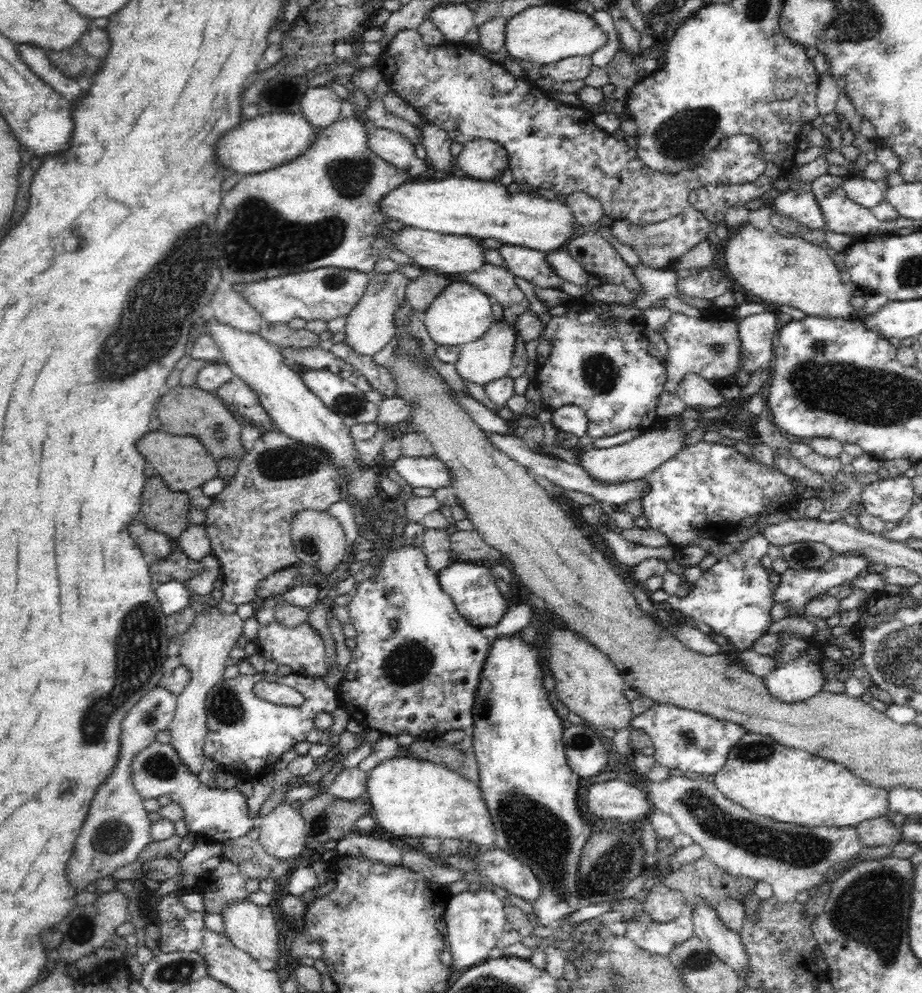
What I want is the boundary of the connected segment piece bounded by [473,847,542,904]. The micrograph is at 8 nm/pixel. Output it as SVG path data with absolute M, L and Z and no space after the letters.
M494 847L473 858L476 872L489 883L533 904L540 896L542 883L520 859Z

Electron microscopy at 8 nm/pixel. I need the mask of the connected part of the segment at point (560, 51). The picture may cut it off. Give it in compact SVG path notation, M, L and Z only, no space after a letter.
M535 5L511 16L505 28L505 51L512 60L548 65L570 56L591 56L605 46L607 35L592 16L555 5Z

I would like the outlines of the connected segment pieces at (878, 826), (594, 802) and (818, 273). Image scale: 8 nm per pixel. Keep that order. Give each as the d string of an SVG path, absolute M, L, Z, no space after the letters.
M889 815L864 820L856 824L859 839L862 847L878 848L878 846L893 846L902 841L901 829L897 828L890 820Z
M619 779L594 783L587 789L584 805L590 814L601 818L618 818L621 822L650 816L655 806L648 795L636 786Z
M746 224L728 234L724 260L738 284L762 300L774 302L776 306L788 304L802 310L806 316L858 318L857 310L850 304L853 295L846 292L833 257L826 253L825 248L801 236L785 237Z

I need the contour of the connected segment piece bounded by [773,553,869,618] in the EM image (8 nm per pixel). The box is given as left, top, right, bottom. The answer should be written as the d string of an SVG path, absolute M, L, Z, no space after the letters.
M834 553L826 564L818 568L803 568L794 569L788 567L784 572L781 572L780 581L777 588L774 590L774 604L782 603L785 609L789 612L786 617L801 617L805 613L806 603L816 595L826 593L834 586L840 584L848 585L852 579L858 577L860 570L868 568L869 560L864 555L852 555L852 553Z

